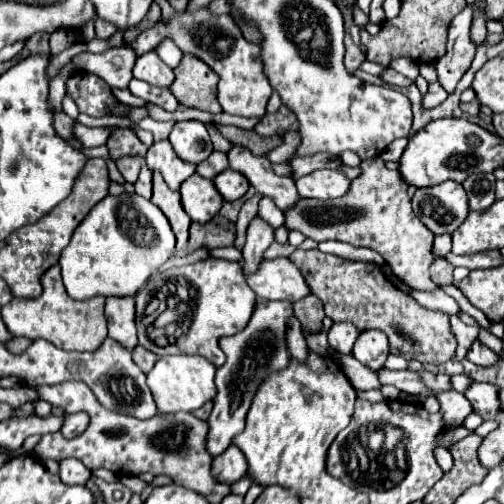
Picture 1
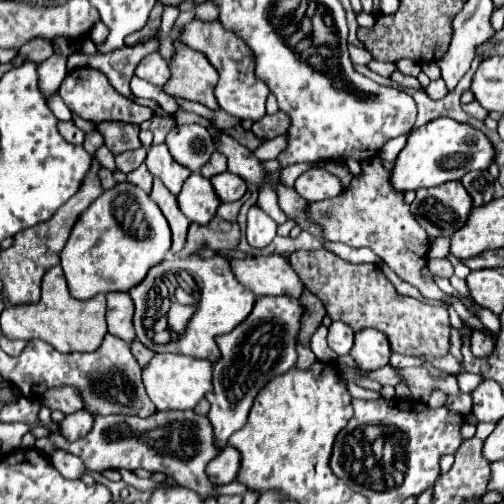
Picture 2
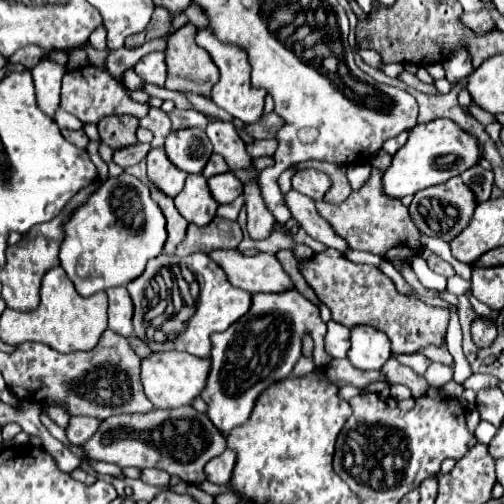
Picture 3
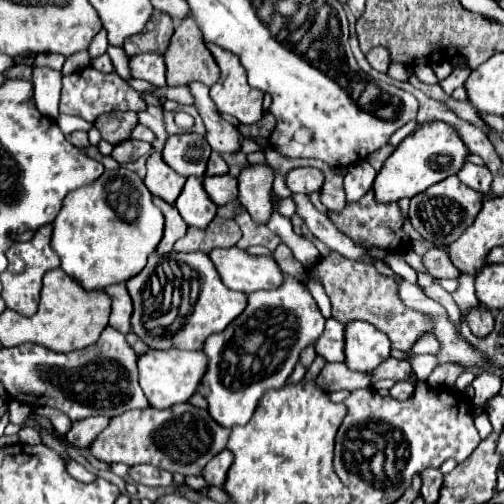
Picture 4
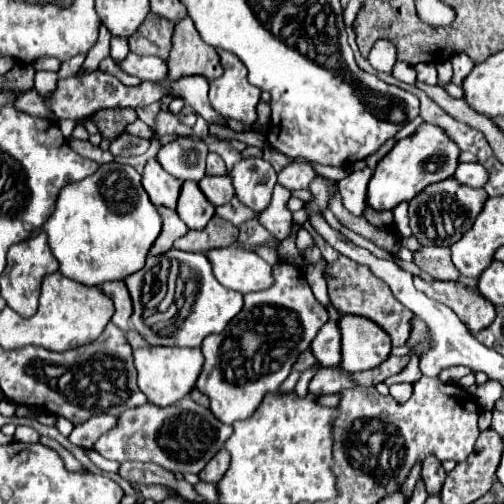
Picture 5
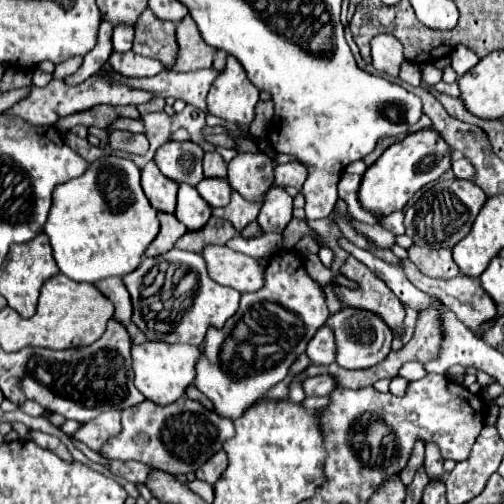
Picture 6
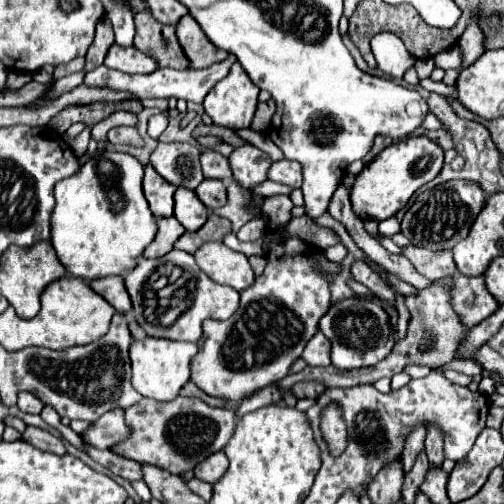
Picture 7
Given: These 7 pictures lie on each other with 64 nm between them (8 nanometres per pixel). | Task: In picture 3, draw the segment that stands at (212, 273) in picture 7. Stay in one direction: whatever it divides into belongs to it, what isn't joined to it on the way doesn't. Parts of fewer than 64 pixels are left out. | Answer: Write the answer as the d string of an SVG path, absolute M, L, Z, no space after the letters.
M212 250L210 258L224 268L232 286L250 294L284 292L294 286L274 254L260 252L256 256L244 256L238 250Z

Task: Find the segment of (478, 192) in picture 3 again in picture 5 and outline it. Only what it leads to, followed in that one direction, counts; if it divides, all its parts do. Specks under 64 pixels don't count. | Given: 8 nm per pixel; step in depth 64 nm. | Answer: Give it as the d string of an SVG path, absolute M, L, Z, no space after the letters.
M459 163L454 174L462 184L466 186L474 186L474 188L484 188L486 180L488 180L488 172L482 172L482 166L479 163Z

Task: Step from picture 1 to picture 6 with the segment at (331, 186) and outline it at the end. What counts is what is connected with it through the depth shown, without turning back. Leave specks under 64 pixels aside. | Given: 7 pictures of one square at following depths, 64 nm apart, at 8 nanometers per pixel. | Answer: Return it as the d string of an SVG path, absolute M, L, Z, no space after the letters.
M300 162L278 164L274 168L274 178L276 178L276 184L282 188L286 188L286 186L302 188L304 180L308 178L308 168L304 168L304 164L300 164Z

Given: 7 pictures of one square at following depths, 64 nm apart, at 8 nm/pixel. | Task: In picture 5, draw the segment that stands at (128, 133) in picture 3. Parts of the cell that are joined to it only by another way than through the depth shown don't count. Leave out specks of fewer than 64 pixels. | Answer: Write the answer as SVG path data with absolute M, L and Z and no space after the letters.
M126 108L126 110L102 110L102 112L94 114L92 120L94 120L100 134L106 140L114 140L116 136L124 134L128 124L132 124L136 120L136 112L132 108Z

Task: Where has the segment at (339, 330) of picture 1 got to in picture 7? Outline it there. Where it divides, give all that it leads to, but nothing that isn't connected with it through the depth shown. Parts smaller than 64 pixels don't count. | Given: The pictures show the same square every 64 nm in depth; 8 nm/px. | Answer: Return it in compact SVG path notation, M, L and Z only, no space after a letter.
M316 332L316 336L306 344L302 358L308 362L308 366L328 366L330 364L330 340Z

